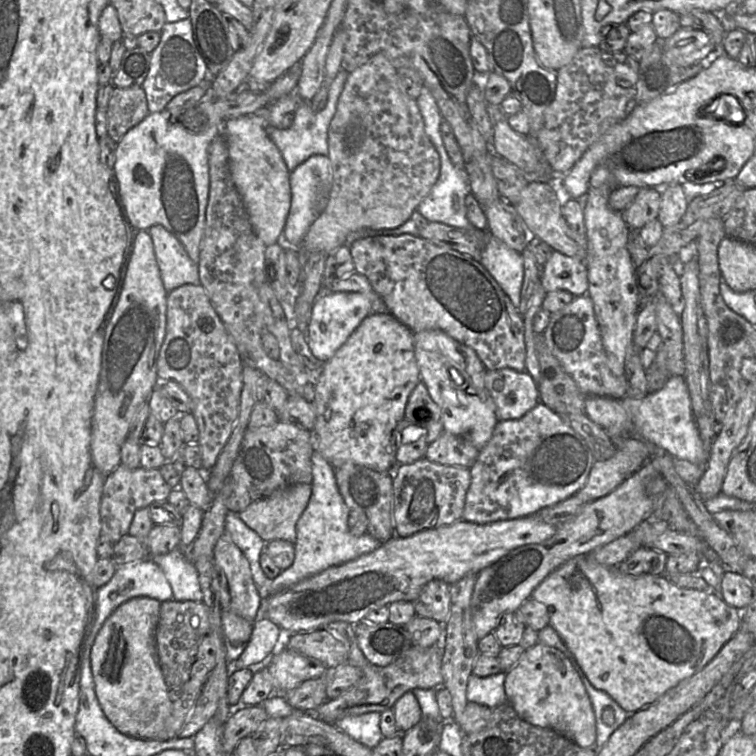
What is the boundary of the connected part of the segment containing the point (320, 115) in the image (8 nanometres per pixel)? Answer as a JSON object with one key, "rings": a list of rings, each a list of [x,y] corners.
{"rings":[[[344,69],[339,71],[338,75],[329,86],[327,103],[320,112],[314,113],[312,111],[311,102],[301,99],[294,113],[294,122],[289,128],[282,129],[271,125],[265,128],[266,133],[281,152],[289,172],[293,171],[312,155],[328,156],[328,129],[336,113],[338,100],[344,89],[348,75],[349,73]]]}

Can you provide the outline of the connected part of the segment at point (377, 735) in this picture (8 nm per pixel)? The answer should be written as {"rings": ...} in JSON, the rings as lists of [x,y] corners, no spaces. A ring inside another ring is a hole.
{"rings":[[[379,712],[348,715],[335,722],[335,726],[354,740],[373,749],[384,738],[380,730]]]}

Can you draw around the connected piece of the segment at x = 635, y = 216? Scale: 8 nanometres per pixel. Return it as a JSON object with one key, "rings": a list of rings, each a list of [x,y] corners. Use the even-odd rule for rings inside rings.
{"rings":[[[641,188],[633,203],[622,214],[631,230],[640,230],[657,219],[662,201],[661,189]]]}

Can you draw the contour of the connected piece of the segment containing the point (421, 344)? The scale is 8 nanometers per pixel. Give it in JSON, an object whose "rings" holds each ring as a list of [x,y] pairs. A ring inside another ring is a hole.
{"rings":[[[441,330],[415,332],[414,353],[421,381],[441,409],[444,431],[467,439],[480,451],[491,439],[499,421],[495,403],[485,385],[487,369],[477,353]]]}

